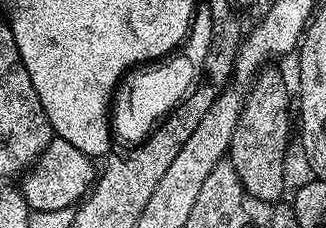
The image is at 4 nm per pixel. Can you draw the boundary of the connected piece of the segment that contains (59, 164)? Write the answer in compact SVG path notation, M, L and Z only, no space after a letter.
M53 137L44 151L38 156L38 160L32 163L24 171L19 179L18 189L26 200L29 211L32 212L58 212L75 207L92 189L97 177L98 170L93 159L88 155L78 152L74 144L66 144L66 140Z

